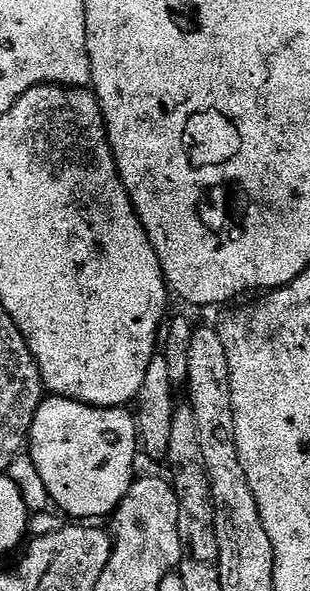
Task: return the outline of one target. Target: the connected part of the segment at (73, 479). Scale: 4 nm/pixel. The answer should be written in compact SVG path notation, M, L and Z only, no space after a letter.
M58 396L44 397L42 404L33 416L29 435L29 453L41 474L48 496L75 520L95 520L114 515L115 509L129 492L131 483L137 477L135 453L141 450L136 415L127 408L110 406L90 406L84 402L74 402L71 398Z

